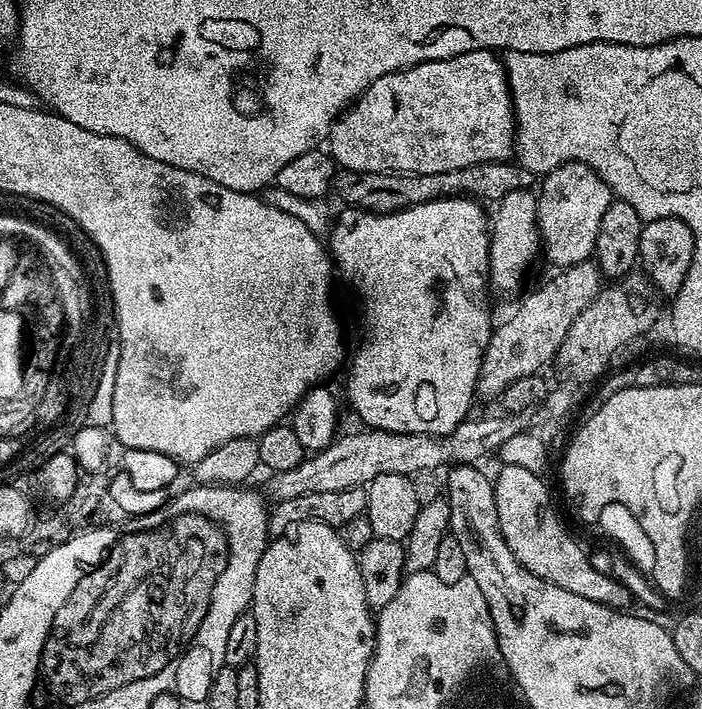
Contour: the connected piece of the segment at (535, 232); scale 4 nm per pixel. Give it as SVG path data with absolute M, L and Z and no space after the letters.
M519 188L511 196L503 196L496 205L496 216L490 220L490 241L488 243L488 271L490 284L500 292L512 292L524 280L524 271L532 259L541 251L542 239L538 222L532 218L532 201L526 198L529 189Z

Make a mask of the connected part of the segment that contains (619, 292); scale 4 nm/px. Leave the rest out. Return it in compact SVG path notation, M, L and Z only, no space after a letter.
M633 270L619 280L601 287L590 306L586 306L586 310L582 310L582 314L578 314L574 320L574 326L570 326L562 346L556 352L555 367L560 367L566 375L576 380L595 381L603 377L609 371L608 363L612 355L631 336L640 336L655 326L660 316L660 301L660 292L640 270Z

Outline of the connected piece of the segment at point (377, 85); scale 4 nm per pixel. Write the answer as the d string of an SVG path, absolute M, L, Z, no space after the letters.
M483 48L470 50L445 60L427 60L421 64L412 64L409 68L400 68L397 72L382 74L363 94L357 96L354 103L337 119L328 133L327 151L341 169L350 172L413 172L414 174L438 174L458 170L475 164L485 164L495 160L511 161L516 146L516 117L512 111L512 93L508 90L508 76L504 72L504 61L495 51Z

